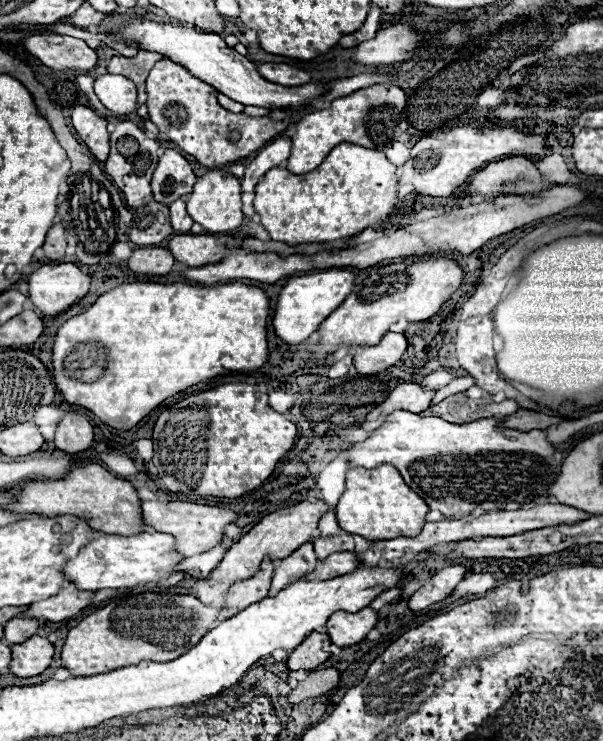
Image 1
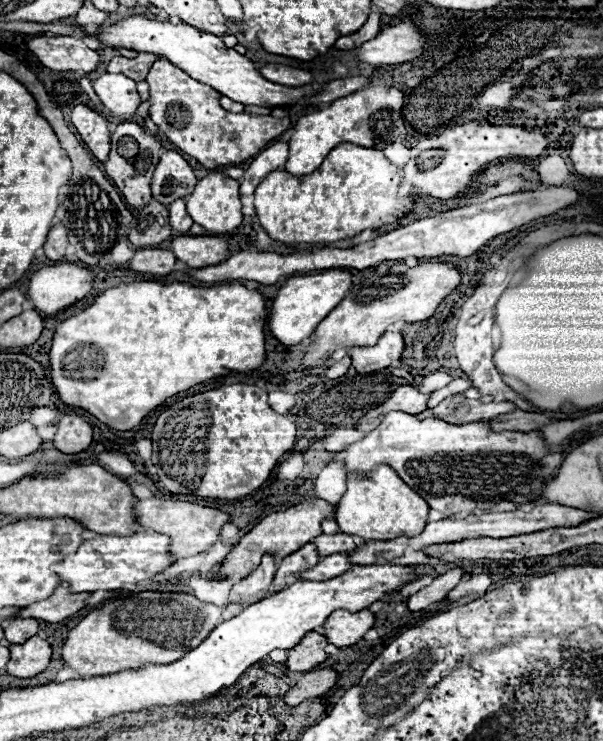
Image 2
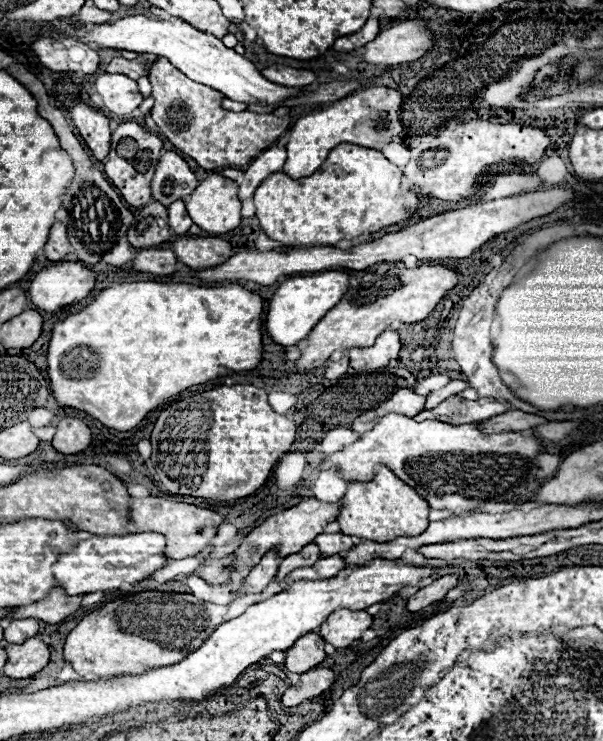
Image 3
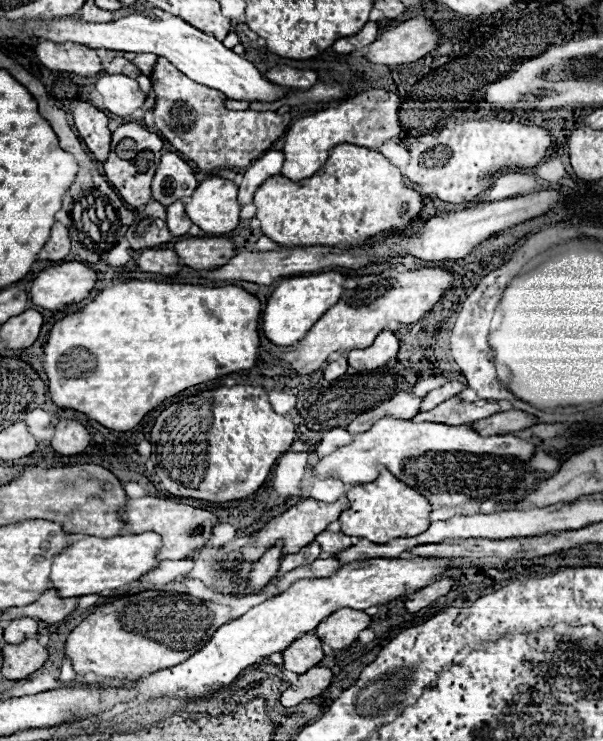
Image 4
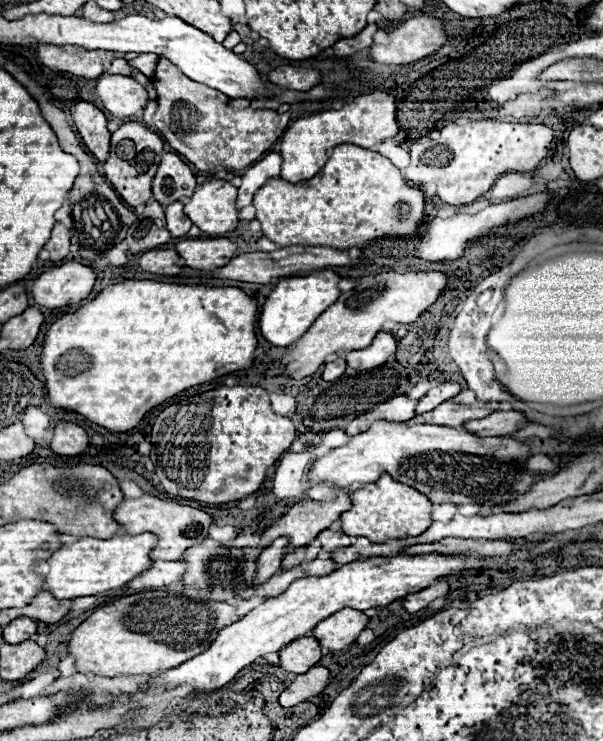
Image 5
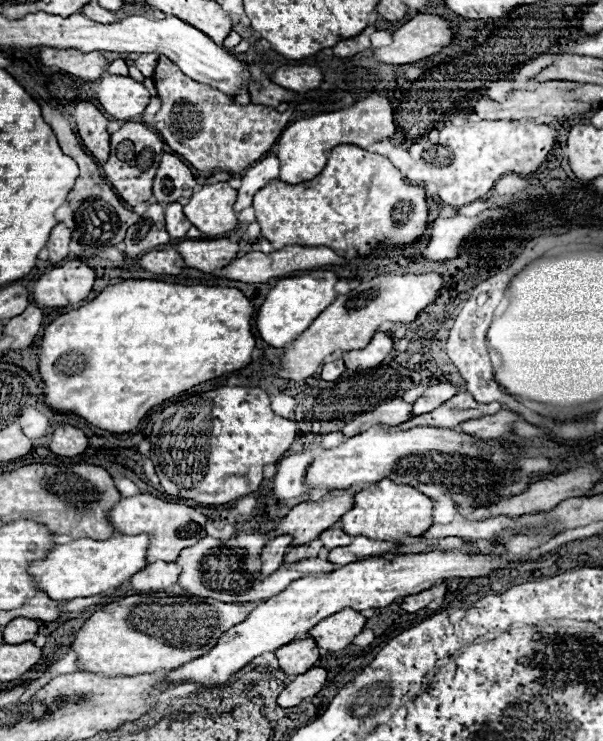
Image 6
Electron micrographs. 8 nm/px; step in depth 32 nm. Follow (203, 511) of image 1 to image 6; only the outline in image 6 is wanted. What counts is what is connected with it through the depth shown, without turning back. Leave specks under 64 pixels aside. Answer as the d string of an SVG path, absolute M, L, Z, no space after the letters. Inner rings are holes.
M140 494L132 498L122 498L110 512L110 522L114 528L122 534L150 534L152 544L148 548L148 562L164 560L174 562L178 560L180 552L188 546L194 546L200 538L206 536L204 528L208 522L208 516L200 514L198 510L174 502L164 502L152 494Z

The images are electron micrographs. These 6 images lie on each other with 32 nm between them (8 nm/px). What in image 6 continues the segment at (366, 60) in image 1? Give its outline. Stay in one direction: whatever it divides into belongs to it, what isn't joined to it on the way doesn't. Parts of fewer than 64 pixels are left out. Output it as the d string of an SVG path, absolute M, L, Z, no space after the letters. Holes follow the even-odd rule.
M416 14L392 34L390 46L374 48L374 58L384 64L414 64L452 42L448 20L432 14Z

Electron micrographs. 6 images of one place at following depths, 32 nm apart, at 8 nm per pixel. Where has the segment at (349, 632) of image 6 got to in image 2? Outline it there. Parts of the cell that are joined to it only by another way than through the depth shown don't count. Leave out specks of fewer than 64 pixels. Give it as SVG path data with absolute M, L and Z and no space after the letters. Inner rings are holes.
M366 608L364 612L346 612L346 610L336 610L332 616L328 616L324 624L324 636L328 638L330 644L338 648L348 648L364 638L364 634L374 626L376 618L374 614Z

